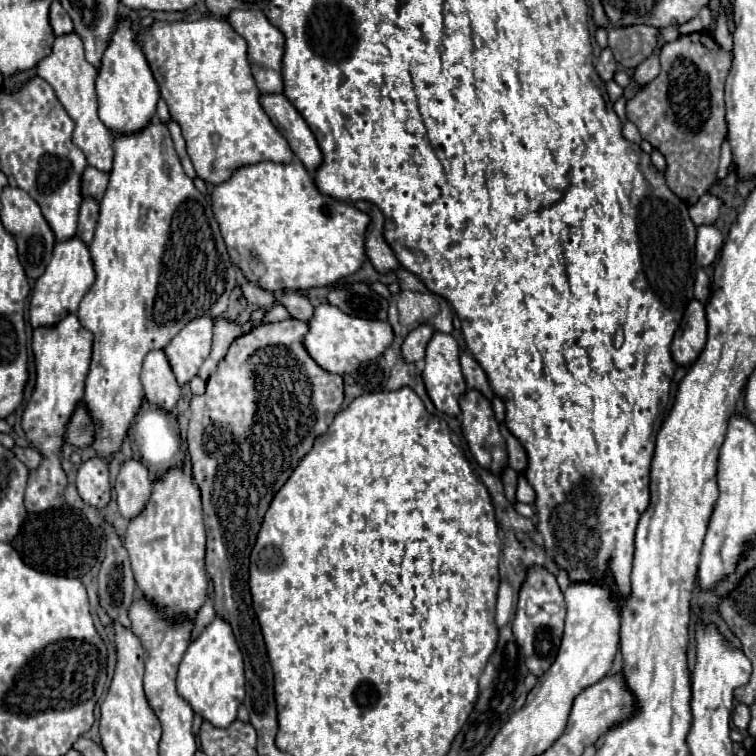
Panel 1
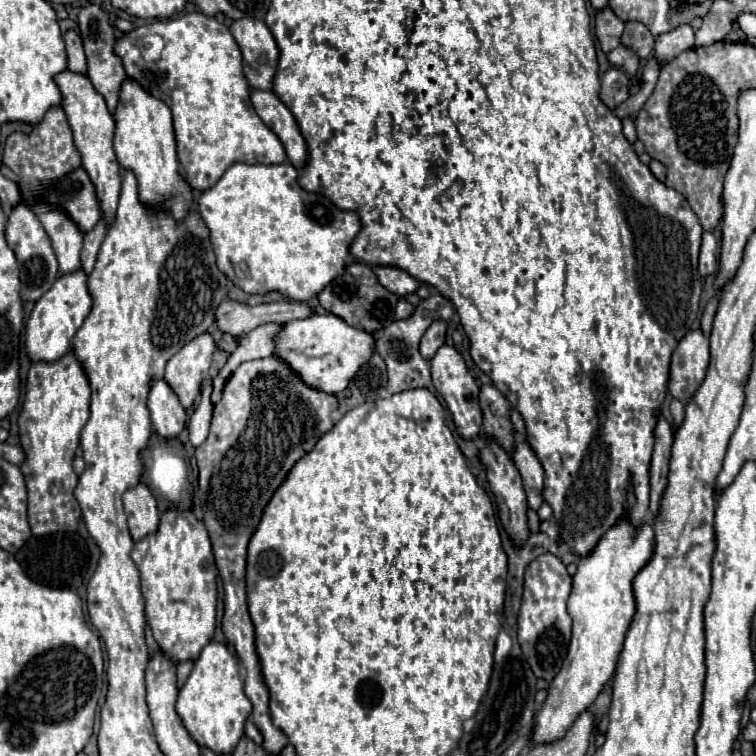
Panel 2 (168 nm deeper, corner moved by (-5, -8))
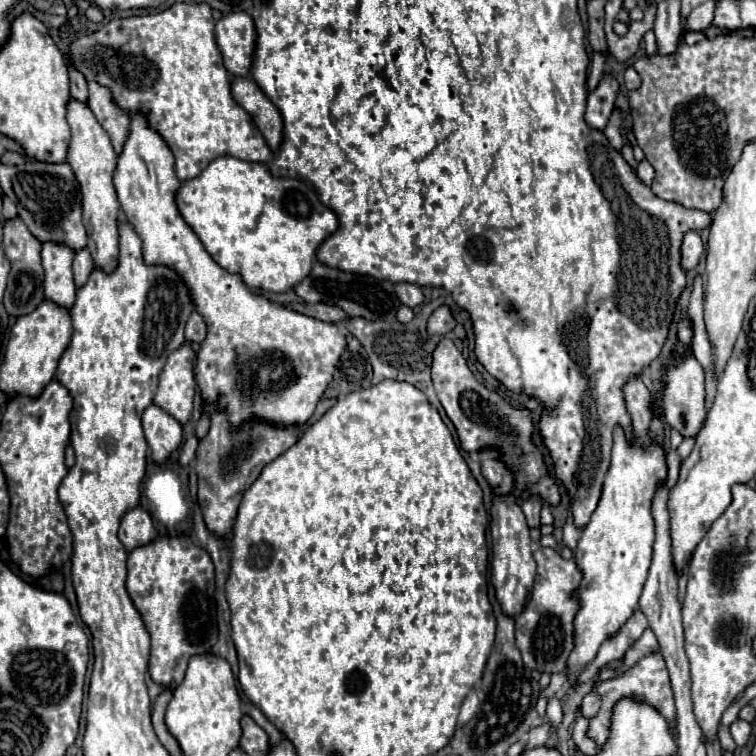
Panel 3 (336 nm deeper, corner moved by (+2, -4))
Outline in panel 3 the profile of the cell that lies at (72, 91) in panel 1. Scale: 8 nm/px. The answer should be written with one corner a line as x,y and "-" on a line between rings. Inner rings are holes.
69,99
67,105
67,121
71,127
71,143
67,149
67,163
73,167
75,177
81,187
83,195
83,223
89,235
89,251
95,259
95,265
111,271
117,265
117,251
119,251
119,235
117,235
117,221
119,221
119,201
113,187
113,169
117,163
117,153
109,141
109,133
101,129
101,123
87,107
87,103
79,99

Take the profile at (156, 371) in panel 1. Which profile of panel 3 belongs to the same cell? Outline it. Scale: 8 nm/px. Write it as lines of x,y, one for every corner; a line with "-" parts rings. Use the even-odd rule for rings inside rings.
151,403
143,411
141,421
143,421
145,437
147,437
147,443
151,447
153,459
157,463
163,463
183,441
181,423
155,403

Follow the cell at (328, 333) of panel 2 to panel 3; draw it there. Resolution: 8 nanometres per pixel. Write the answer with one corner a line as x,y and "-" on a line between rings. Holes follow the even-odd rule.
133,113
131,117
127,141
123,145
123,151
117,157
113,183
117,189
125,219
135,227
135,231
143,241
145,261
151,265
169,265
183,277
183,281
191,289
197,311
203,315
209,327
195,363
195,379
201,389
201,397
209,401
207,409
213,411
217,405
225,405
227,417
233,427
241,425
245,419
253,415
277,425
305,423
313,415
321,395
325,393
327,385
331,383
337,371
337,363
347,345
345,335
339,333
335,323
325,323
325,321
301,315
293,309
287,309
259,295
253,295
245,287
239,275
227,273
211,259
211,255
201,245
199,237
193,233
193,229
189,229
181,213
177,213
175,197
177,197
177,189
181,187
181,181
175,175
175,157
169,145
165,145
165,139
159,133
153,133
153,129
149,129
149,121
145,121
145,113

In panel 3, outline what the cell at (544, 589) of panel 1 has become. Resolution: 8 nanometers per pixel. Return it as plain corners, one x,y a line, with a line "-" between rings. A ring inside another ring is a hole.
551,547
535,549
533,559
537,563
537,575
523,611
515,617
515,641
529,669
559,673
565,669
567,655
573,647
573,617
577,613
577,603
571,599
571,591
579,585
581,573
573,559
565,561

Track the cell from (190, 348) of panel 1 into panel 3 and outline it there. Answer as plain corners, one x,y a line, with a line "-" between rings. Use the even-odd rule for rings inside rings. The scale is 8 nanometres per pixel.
189,343
175,349
161,371
155,403
171,413
179,423
187,423
195,395
195,351

